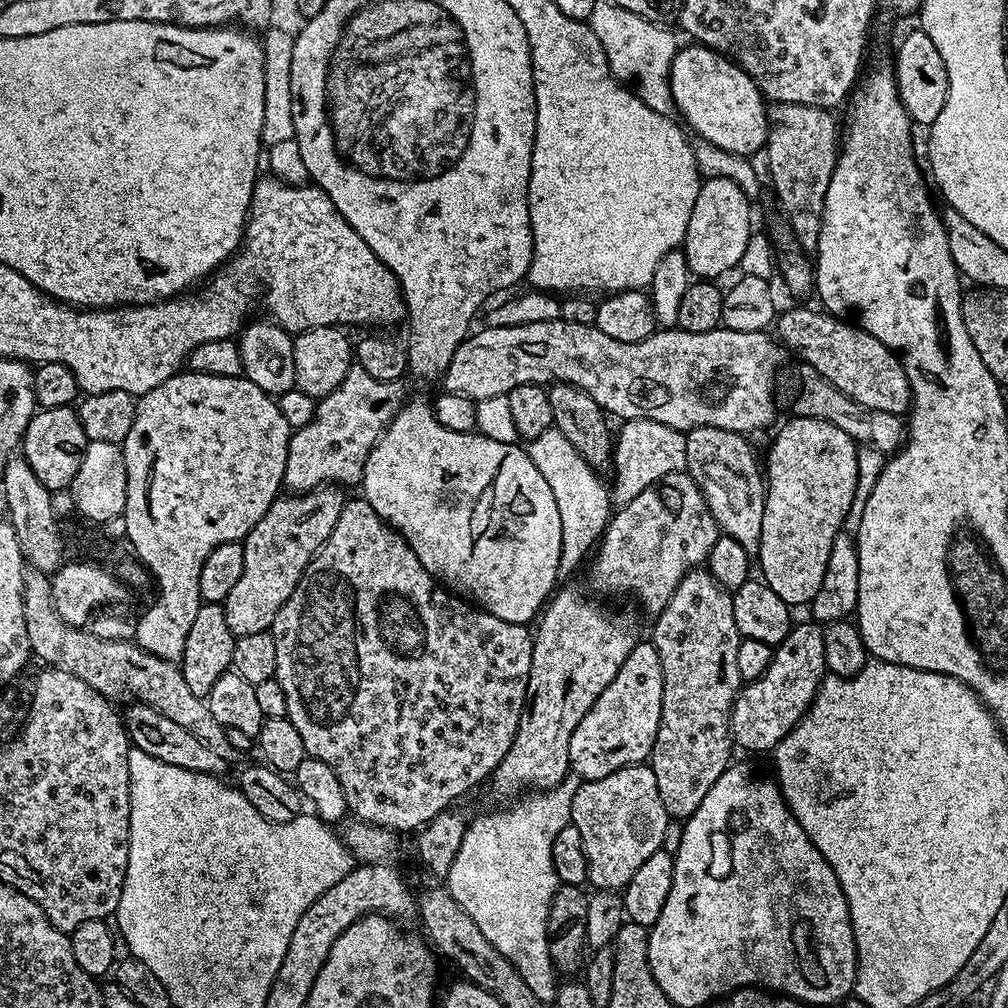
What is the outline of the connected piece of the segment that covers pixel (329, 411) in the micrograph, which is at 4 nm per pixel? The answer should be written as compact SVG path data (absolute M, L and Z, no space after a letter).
M353 366L348 376L342 378L342 382L333 392L319 397L310 422L306 422L306 426L293 431L290 438L290 450L286 454L283 487L289 493L299 494L325 486L359 485L364 479L364 467L370 458L372 447L378 443L380 435L388 429L388 424L406 403L406 397L409 395L406 385L404 380L382 382L378 378L370 378L366 370Z

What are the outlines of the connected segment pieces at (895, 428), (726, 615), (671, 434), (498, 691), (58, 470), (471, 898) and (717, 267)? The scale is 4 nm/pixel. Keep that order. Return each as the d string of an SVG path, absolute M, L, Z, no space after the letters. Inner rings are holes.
M806 363L798 364L798 390L790 400L790 412L800 417L816 417L828 421L848 434L856 443L873 451L892 454L899 451L906 438L906 426L901 417L882 410L870 410L861 403L854 402L848 395L842 394L832 384L818 374L818 370Z
M703 567L688 572L678 590L666 602L666 606L655 617L650 643L658 650L662 662L662 714L658 734L650 757L654 779L658 781L658 794L662 794L662 806L666 806L673 821L683 822L702 806L702 798L710 794L710 786L722 778L733 759L734 745L728 719L732 713L732 703L742 687L738 674L738 646L741 642L740 631L734 622L732 592L724 588Z
M653 419L625 421L617 433L613 447L612 470L616 474L610 488L610 499L615 509L628 506L643 490L656 484L666 474L687 469L686 434Z
M357 498L357 500L349 499L345 503L342 514L338 514L338 522L334 522L334 530L330 530L330 538L326 538L324 545L317 550L312 561L306 566L306 570L302 574L298 586L294 586L294 594L290 594L290 598L286 598L282 610L278 610L270 631L274 638L274 647L278 653L278 666L276 667L276 675L274 678L282 686L282 694L286 694L287 718L290 722L294 722L294 727L298 729L298 735L302 738L302 746L306 746L308 755L318 758L322 762L326 762L326 766L330 766L330 770L334 770L334 774L338 774L338 782L342 782L342 794L346 794L349 813L355 819L365 820L368 824L377 824L383 828L390 828L396 834L412 831L412 833L415 833L417 830L423 828L425 824L432 823L432 820L439 812L449 811L455 805L452 803L459 796L466 795L475 784L480 784L483 780L485 783L491 777L493 770L504 761L506 754L510 750L510 746L514 742L514 734L518 730L520 715L524 712L524 705L528 698L528 675L530 674L530 662L532 661L533 633L525 625L506 622L502 618L485 612L484 609L476 607L475 604L453 594L449 589L441 586L422 566L422 562L418 562L414 550L404 541L404 537L400 535L399 531L393 528L391 524L387 524L376 513L374 506L370 506L368 501L363 498Z
M75 407L40 408L24 432L22 455L38 476L38 482L42 482L49 492L59 494L63 488L65 491L71 485L74 474L78 474L78 466L82 466L82 454L88 441Z
M570 774L557 788L533 791L517 799L513 808L480 816L473 824L471 821L464 829L464 841L446 877L446 887L454 902L464 907L466 914L474 918L478 930L486 934L486 942L490 942L490 946L494 946L498 954L505 956L516 967L526 986L530 986L536 997L545 1002L555 1001L558 985L558 973L552 967L552 959L548 953L546 930L550 902L558 887L552 861L552 837L571 821L574 794L581 783L581 777Z
M710 178L701 183L698 198L694 198L694 210L690 210L690 222L686 226L682 245L688 271L693 277L715 281L720 278L716 276L726 275L731 268L739 269L742 254L746 254L746 246L754 235L752 208L753 205L746 198L746 194L742 194L738 182L732 182L730 178Z

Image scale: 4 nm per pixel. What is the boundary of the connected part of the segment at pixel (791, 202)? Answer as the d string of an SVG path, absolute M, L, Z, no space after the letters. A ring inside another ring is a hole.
M773 103L770 108L771 127L768 130L768 172L772 175L772 188L776 191L776 200L784 211L783 219L789 228L795 243L801 249L815 249L822 230L822 214L826 202L826 190L834 174L838 157L838 136L836 140L836 120L831 111L818 106L798 106L797 104Z

